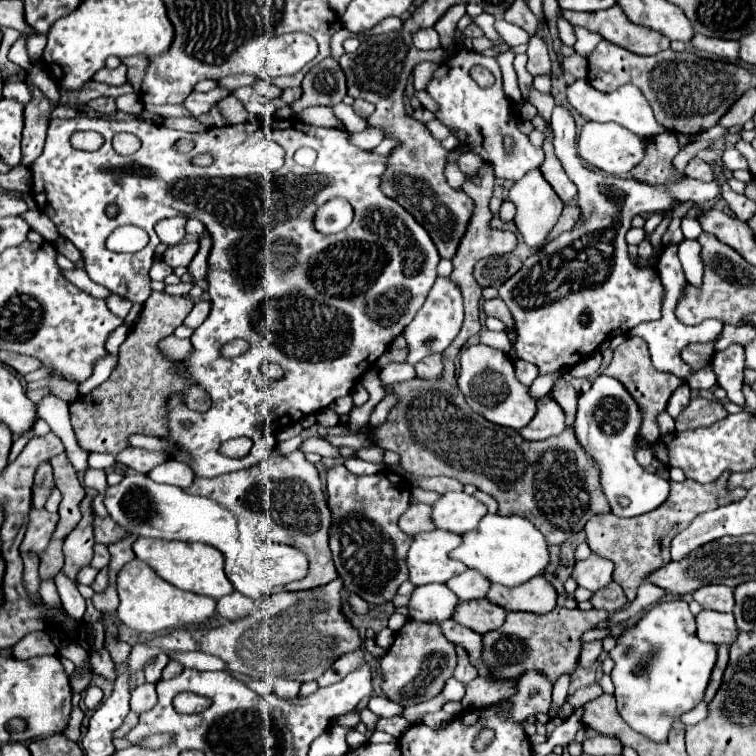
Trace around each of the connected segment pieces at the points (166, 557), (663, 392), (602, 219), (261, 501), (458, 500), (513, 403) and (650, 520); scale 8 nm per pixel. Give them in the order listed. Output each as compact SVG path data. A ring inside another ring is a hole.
M142 536L134 542L134 554L136 558L152 566L158 576L178 586L180 590L210 596L214 600L220 600L222 596L234 592L222 568L222 552L218 552L218 548L210 548L210 544L182 544L180 540L166 542L166 540L150 540Z
M626 338L628 342L622 342L616 350L614 350L614 358L610 362L610 366L604 370L606 376L616 378L618 382L624 384L624 388L630 392L630 396L634 396L640 412L642 412L642 426L640 426L640 436L646 438L648 442L656 442L660 438L660 430L656 424L656 414L660 414L666 408L666 402L670 398L670 394L684 382L682 378L676 376L668 376L658 372L652 362L650 362L650 354L648 354L648 346L644 340L640 338Z
M556 106L552 112L552 132L554 132L556 156L560 158L570 180L578 186L578 202L580 202L582 218L570 232L564 232L552 242L548 242L540 250L540 254L532 254L530 258L526 258L522 268L510 280L506 280L506 284L500 286L500 298L506 302L514 318L514 332L518 336L518 342L514 344L516 354L520 360L526 360L538 366L540 374L548 374L558 368L576 366L592 352L596 352L604 340L628 334L628 330L632 330L636 324L644 320L658 320L662 310L664 288L654 268L638 270L630 262L626 252L626 232L632 228L630 222L636 214L664 212L672 206L678 206L684 200L700 202L700 200L712 200L718 196L716 182L706 184L688 176L668 184L646 184L634 178L620 178L604 172L600 176L594 170L586 170L586 166L580 162L580 156L576 152L574 118L570 110L564 106Z
M296 450L288 456L270 456L248 470L228 472L216 478L194 476L194 482L186 488L186 492L216 500L260 540L288 544L304 552L310 560L308 576L300 582L284 586L284 590L310 590L338 576L328 548L330 510L320 488L318 470L304 458L302 452Z
M446 492L432 504L432 522L450 532L470 532L486 514L486 506L466 492Z
M476 344L476 346L462 350L460 366L462 368L460 368L460 376L458 376L458 388L462 390L468 406L474 412L482 414L492 424L508 426L514 430L520 430L526 424L530 424L530 420L534 418L534 412L538 410L536 408L538 400L534 396L530 396L528 386L524 386L516 380L514 362L508 354L504 354L496 348L484 346L484 344Z
M722 476L722 480L716 480L714 484L698 484L696 480L670 480L670 496L660 508L634 518L618 518L612 512L606 512L592 516L586 522L584 530L588 536L586 542L590 550L614 562L614 582L622 586L630 602L636 598L636 588L646 580L646 576L670 562L668 540L672 540L678 532L686 529L698 514L706 512L708 508L738 502L746 496L744 488L728 490L728 478L730 476Z

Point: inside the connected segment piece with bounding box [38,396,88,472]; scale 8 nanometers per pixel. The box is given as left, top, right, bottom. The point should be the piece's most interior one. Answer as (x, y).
(54, 411)

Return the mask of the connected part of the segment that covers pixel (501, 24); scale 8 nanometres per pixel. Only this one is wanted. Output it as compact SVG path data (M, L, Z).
M497 19L494 27L510 47L526 44L529 41L530 37L527 32L504 19Z

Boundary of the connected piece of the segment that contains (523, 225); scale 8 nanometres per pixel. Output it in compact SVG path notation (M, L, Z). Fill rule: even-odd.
M532 170L522 180L514 182L512 188L508 190L508 200L514 202L514 206L516 206L514 224L516 224L518 232L522 234L524 242L530 248L540 248L542 244L546 244L546 238L548 238L550 230L554 228L554 224L556 224L556 220L558 220L564 204L556 196L556 192L552 190L552 186L544 180L544 176L540 174L540 170Z

